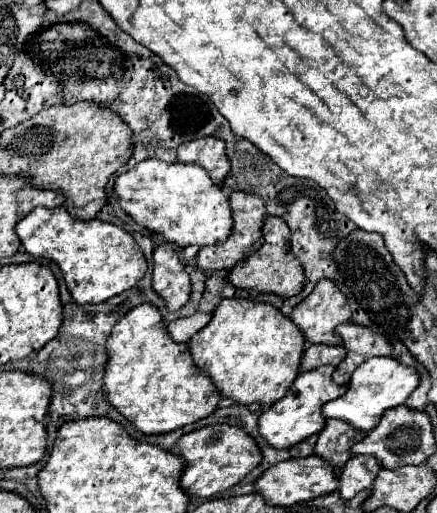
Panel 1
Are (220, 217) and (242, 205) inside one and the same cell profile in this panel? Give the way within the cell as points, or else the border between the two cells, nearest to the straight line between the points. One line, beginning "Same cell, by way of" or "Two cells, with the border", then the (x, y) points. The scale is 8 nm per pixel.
Two cells, with the border (201, 248), (224, 243), (229, 238), (229, 235), (231, 235), (231, 231), (233, 230), (234, 219), (232, 216), (232, 209), (230, 206), (229, 197)

